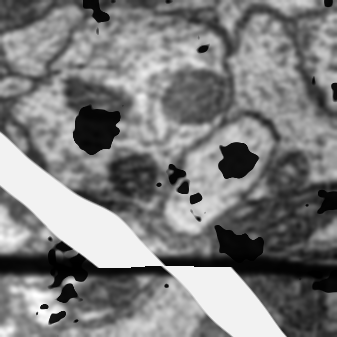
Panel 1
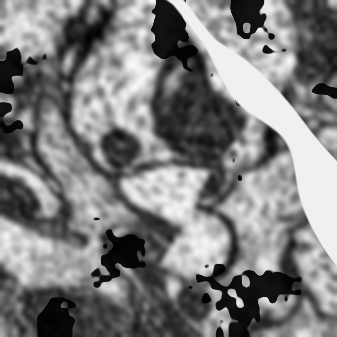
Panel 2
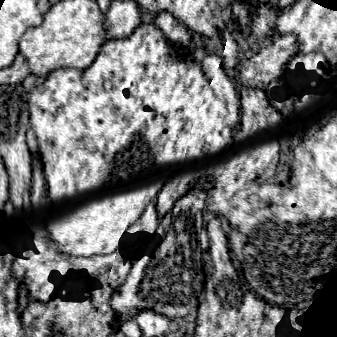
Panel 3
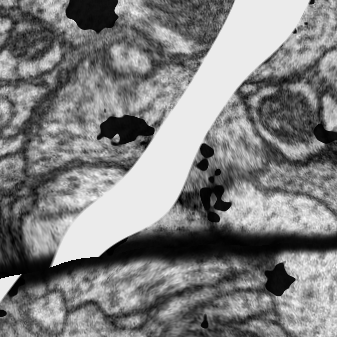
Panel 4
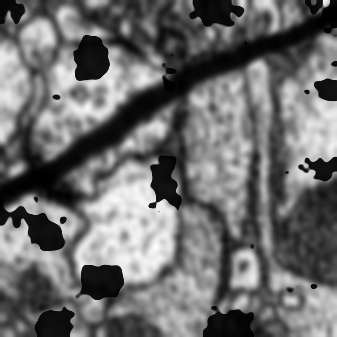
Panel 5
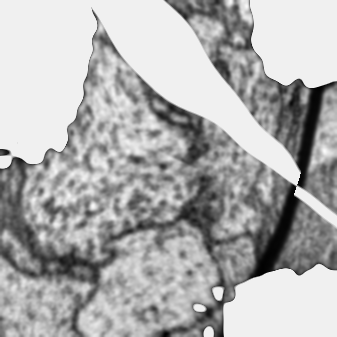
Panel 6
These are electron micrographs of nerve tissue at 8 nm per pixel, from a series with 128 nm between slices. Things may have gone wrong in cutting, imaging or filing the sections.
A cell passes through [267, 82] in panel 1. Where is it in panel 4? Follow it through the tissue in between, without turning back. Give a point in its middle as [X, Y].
[321, 279]

